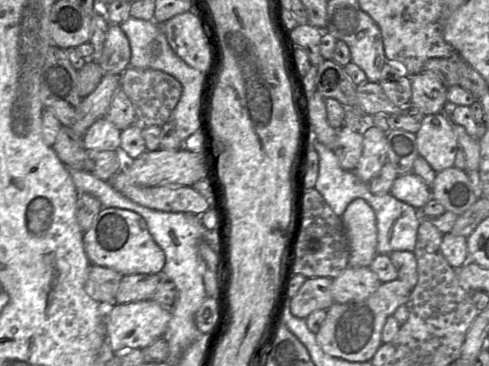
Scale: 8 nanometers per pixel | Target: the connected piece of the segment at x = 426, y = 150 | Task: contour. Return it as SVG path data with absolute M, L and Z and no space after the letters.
M445 113L425 115L416 138L419 155L436 173L454 166L459 143Z

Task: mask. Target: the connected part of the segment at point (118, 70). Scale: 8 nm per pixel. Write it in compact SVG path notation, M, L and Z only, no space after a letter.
M110 24L101 56L94 60L105 74L121 75L129 66L131 49L128 38L117 24Z

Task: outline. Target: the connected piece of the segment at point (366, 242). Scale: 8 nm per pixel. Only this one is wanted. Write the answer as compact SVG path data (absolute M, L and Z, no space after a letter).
M355 199L347 206L341 219L350 245L349 266L369 267L378 254L373 208L365 200Z

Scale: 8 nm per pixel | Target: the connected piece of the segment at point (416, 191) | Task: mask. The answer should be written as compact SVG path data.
M414 173L398 175L390 194L421 211L432 198L429 186Z

